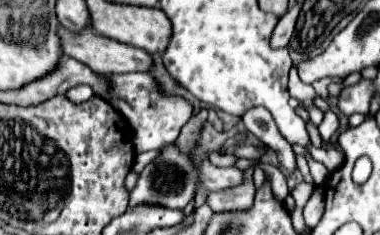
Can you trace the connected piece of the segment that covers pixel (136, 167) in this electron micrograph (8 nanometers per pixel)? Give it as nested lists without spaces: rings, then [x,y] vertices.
[[[158,151],[137,153],[133,165],[133,170],[137,173],[140,173],[141,170],[143,170],[143,166],[145,166],[145,164],[150,164],[151,162],[153,162],[153,158],[157,158],[158,155],[159,155]]]

